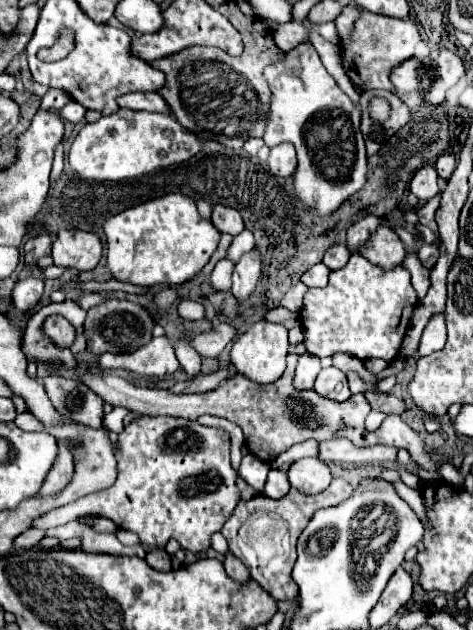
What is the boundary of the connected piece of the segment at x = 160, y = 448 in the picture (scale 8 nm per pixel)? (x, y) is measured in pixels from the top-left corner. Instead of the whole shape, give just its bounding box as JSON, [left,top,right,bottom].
[30,416,240,552]

